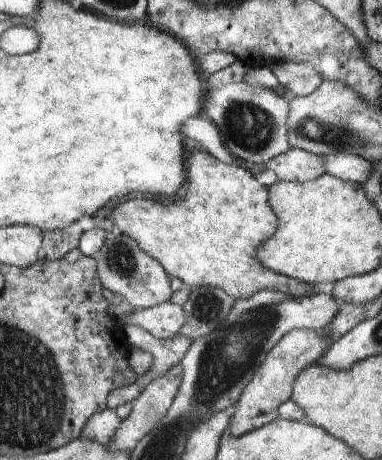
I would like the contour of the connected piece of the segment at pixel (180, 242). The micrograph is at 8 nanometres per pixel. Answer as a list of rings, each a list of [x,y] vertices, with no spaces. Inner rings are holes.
[[[201,149],[189,156],[189,180],[189,194],[185,194],[183,200],[169,204],[145,198],[123,202],[113,210],[113,224],[121,228],[127,236],[133,236],[133,240],[148,252],[147,256],[157,259],[169,275],[179,278],[189,288],[217,287],[234,299],[248,299],[263,290],[279,291],[292,297],[308,297],[326,290],[281,273],[277,274],[259,262],[257,248],[261,246],[261,242],[269,240],[277,232],[277,212],[270,205],[268,188],[261,186],[247,170],[223,163]]]

